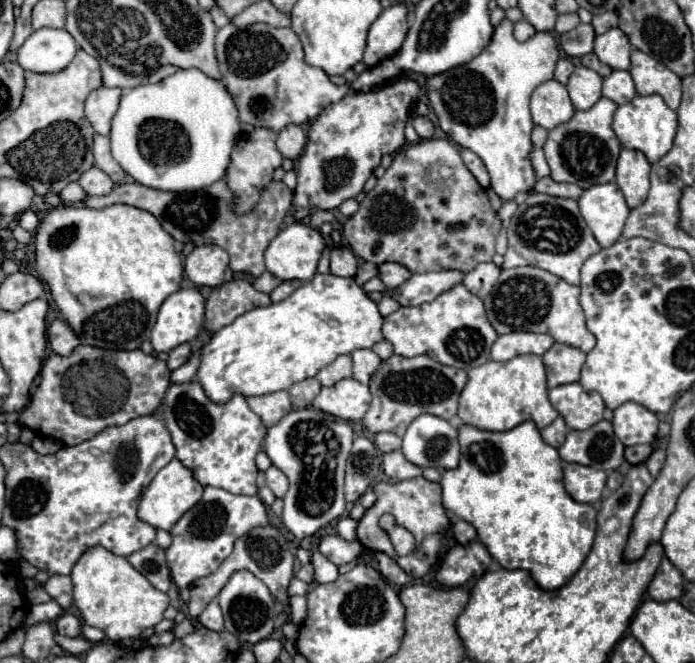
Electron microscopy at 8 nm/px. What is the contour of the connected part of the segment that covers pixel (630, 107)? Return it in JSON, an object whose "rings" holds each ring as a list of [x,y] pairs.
{"rings":[[[637,95],[625,105],[619,105],[613,117],[613,131],[625,149],[637,149],[645,153],[649,163],[659,161],[673,145],[677,131],[677,113],[671,111],[659,95]]]}

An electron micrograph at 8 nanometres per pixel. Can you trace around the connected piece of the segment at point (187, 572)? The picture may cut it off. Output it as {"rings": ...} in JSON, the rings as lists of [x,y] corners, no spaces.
{"rings":[[[205,487],[205,493],[197,505],[193,505],[169,531],[173,541],[167,549],[167,563],[181,593],[195,579],[207,577],[217,571],[217,567],[231,555],[235,539],[251,533],[255,527],[267,527],[269,517],[263,501],[259,497],[233,495],[225,489]]]}

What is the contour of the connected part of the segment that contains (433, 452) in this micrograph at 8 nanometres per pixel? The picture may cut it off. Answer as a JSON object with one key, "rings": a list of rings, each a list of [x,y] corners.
{"rings":[[[419,415],[407,427],[401,449],[419,467],[453,469],[459,463],[457,429],[435,415]]]}

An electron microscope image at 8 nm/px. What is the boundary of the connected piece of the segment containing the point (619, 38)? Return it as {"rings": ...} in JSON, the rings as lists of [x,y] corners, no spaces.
{"rings":[[[619,27],[597,35],[595,37],[595,49],[593,53],[599,57],[601,63],[609,65],[611,69],[629,69],[631,67],[631,43],[627,39],[627,35],[623,35],[623,31],[619,31]]]}

